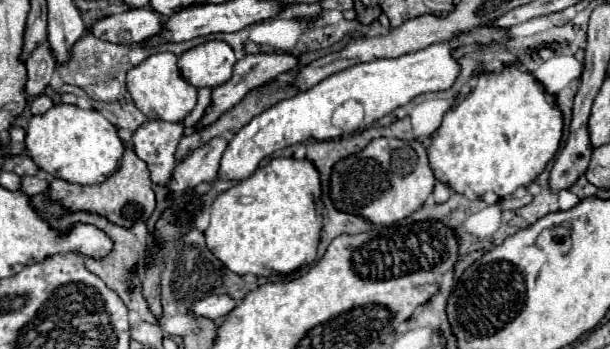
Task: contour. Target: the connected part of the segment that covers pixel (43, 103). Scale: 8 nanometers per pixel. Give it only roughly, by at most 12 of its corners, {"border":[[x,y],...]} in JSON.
{"border":[[48,95],[34,97],[30,111],[34,115],[48,111],[52,99]]}

